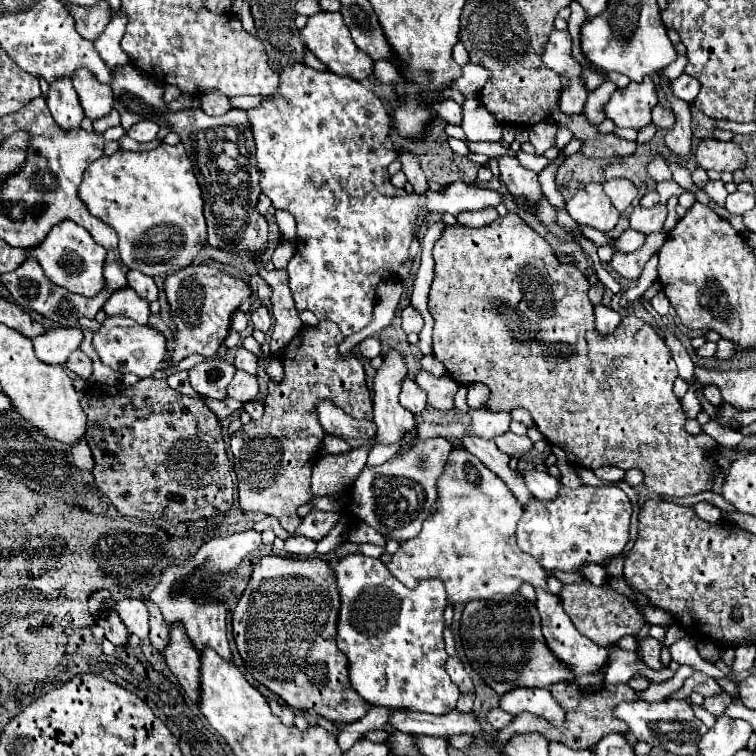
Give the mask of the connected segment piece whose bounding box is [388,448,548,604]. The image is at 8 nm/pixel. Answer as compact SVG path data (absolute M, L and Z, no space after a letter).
M454 448L446 460L444 472L436 482L438 498L434 502L434 514L426 518L418 536L402 542L400 550L392 556L388 570L406 586L414 588L420 578L442 578L448 592L448 602L470 602L478 598L492 598L494 594L514 594L522 582L530 582L534 588L546 588L548 574L544 568L516 544L516 524L522 516L518 500L510 494L508 486L490 472L476 456L464 448Z

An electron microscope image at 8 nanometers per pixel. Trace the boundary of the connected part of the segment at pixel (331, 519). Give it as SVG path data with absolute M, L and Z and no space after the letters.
M312 510L298 526L298 532L294 534L302 534L312 540L320 540L326 536L326 532L330 532L330 528L334 528L339 518L339 512Z

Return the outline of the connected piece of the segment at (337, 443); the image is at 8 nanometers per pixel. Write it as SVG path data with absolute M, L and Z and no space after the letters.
M326 436L324 438L324 450L322 454L340 454L351 450L350 445L340 436Z

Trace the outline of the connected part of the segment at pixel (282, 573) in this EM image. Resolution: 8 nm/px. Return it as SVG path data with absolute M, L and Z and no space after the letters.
M262 556L254 566L250 582L232 614L236 648L244 660L248 674L278 694L288 706L300 712L316 712L330 722L350 724L368 714L372 708L352 686L348 676L346 654L336 646L336 624L340 610L340 594L336 574L330 564L318 556Z

